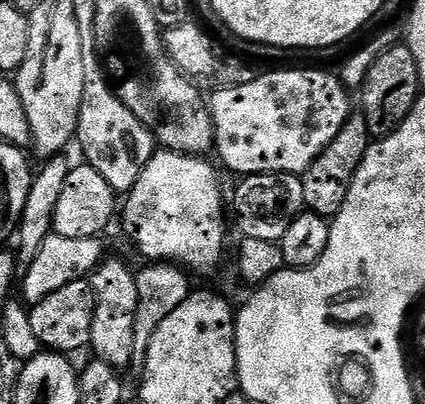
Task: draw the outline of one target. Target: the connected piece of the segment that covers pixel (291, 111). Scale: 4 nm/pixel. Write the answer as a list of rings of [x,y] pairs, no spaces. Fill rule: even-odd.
[[[275,70],[272,74],[260,73],[249,84],[241,84],[240,86],[224,86],[214,91],[215,95],[210,95],[209,105],[211,107],[211,119],[213,120],[213,128],[215,129],[215,148],[214,153],[219,154],[219,158],[223,161],[223,166],[227,170],[232,170],[238,176],[246,176],[249,174],[298,174],[302,175],[317,160],[317,156],[321,156],[321,152],[325,152],[325,148],[329,148],[329,144],[333,141],[333,136],[337,136],[337,132],[341,132],[341,128],[347,119],[353,113],[351,107],[352,95],[346,86],[343,85],[342,77],[326,74],[323,70]]]

